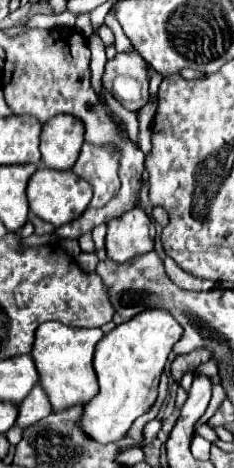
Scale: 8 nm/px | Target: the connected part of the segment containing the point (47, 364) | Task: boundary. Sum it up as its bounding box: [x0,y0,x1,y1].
[33,322,103,410]

